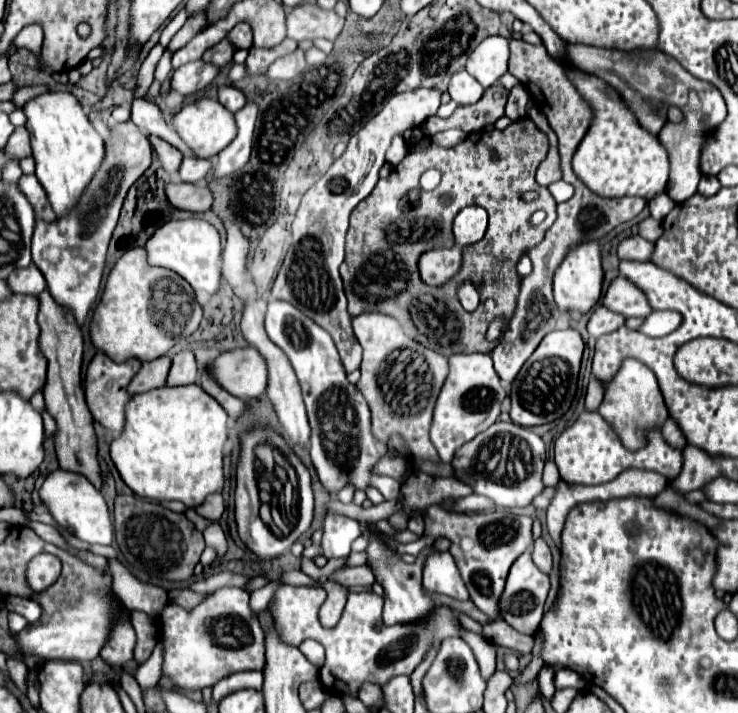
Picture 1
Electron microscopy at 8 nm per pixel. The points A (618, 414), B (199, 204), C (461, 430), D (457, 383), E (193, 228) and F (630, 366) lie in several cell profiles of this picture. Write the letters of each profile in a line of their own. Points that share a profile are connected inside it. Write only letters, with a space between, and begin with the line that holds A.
A F
B
C D
E

